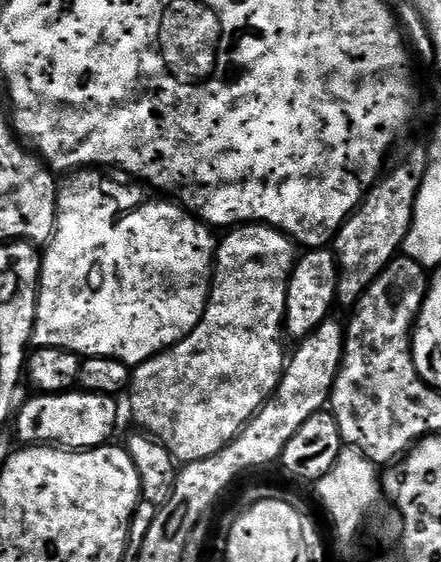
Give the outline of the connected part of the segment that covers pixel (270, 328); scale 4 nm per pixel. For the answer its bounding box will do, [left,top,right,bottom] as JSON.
[129,224,297,465]

